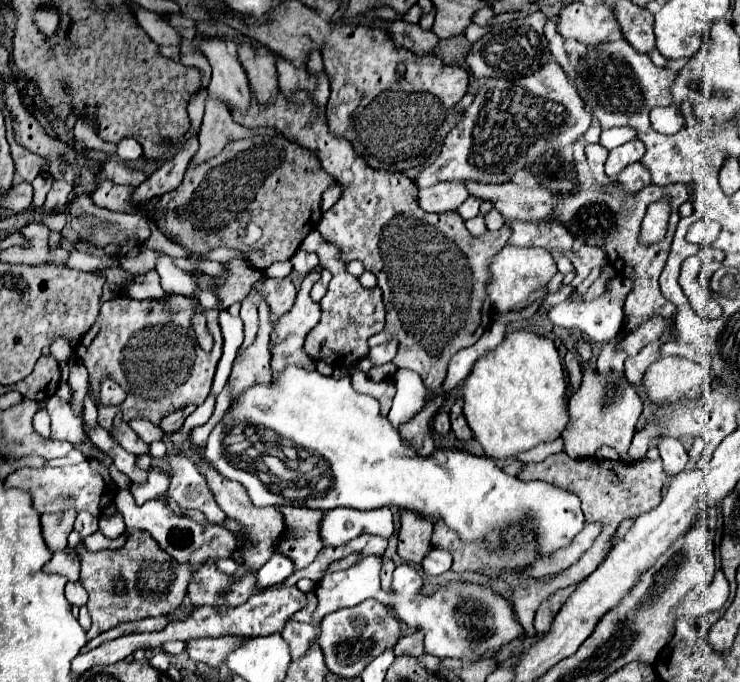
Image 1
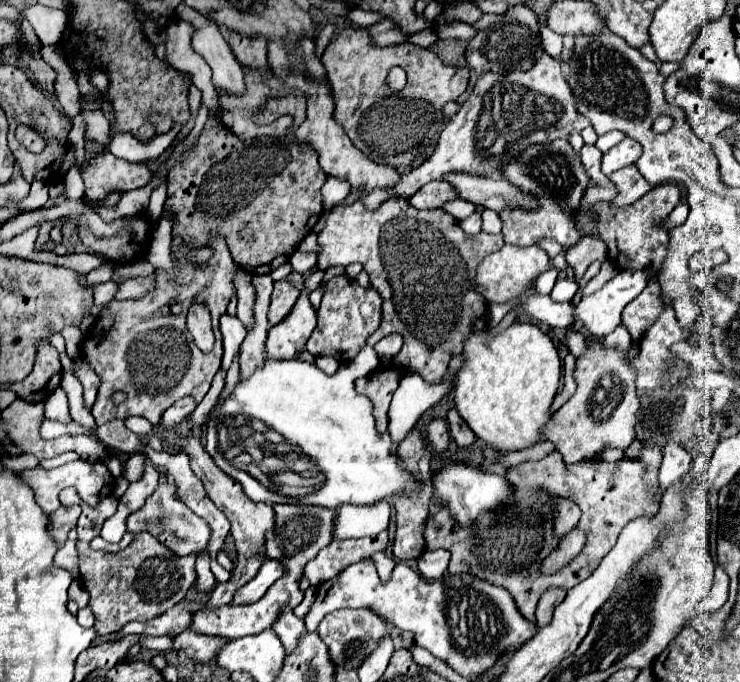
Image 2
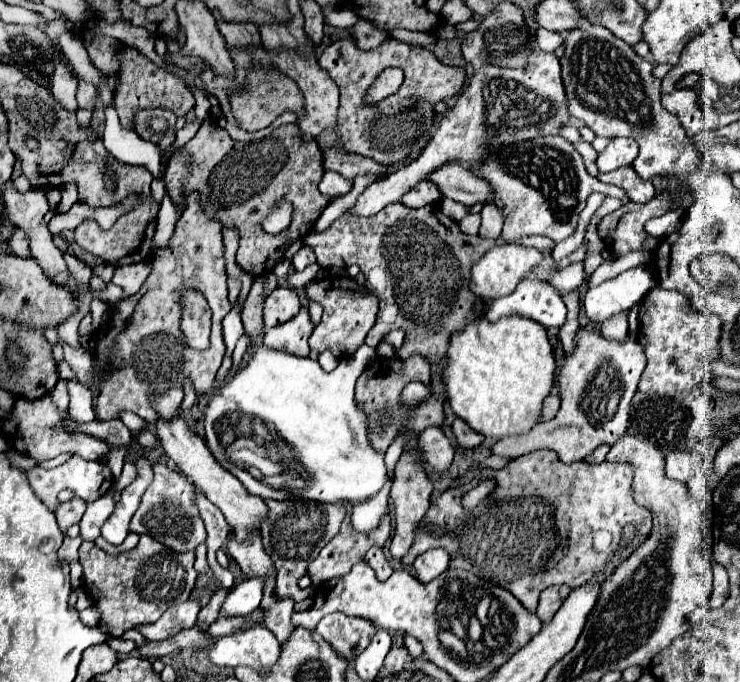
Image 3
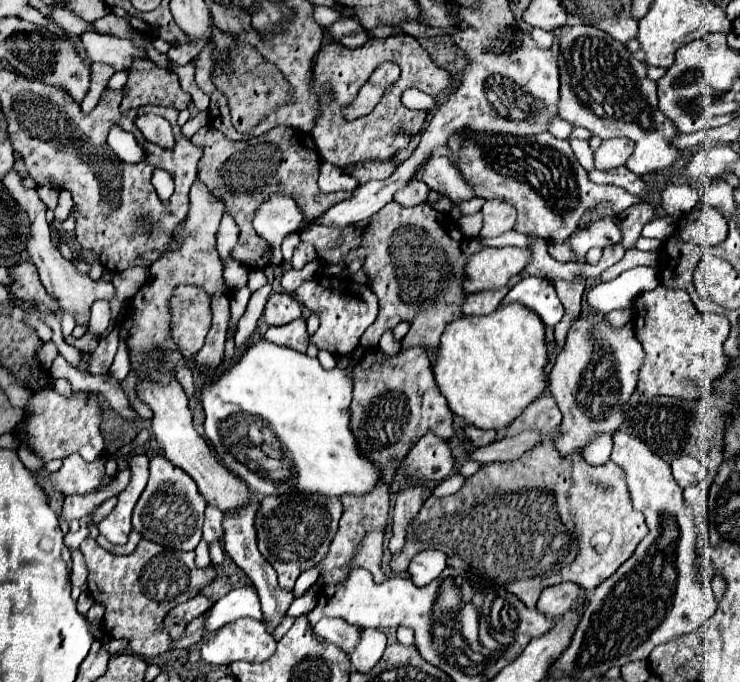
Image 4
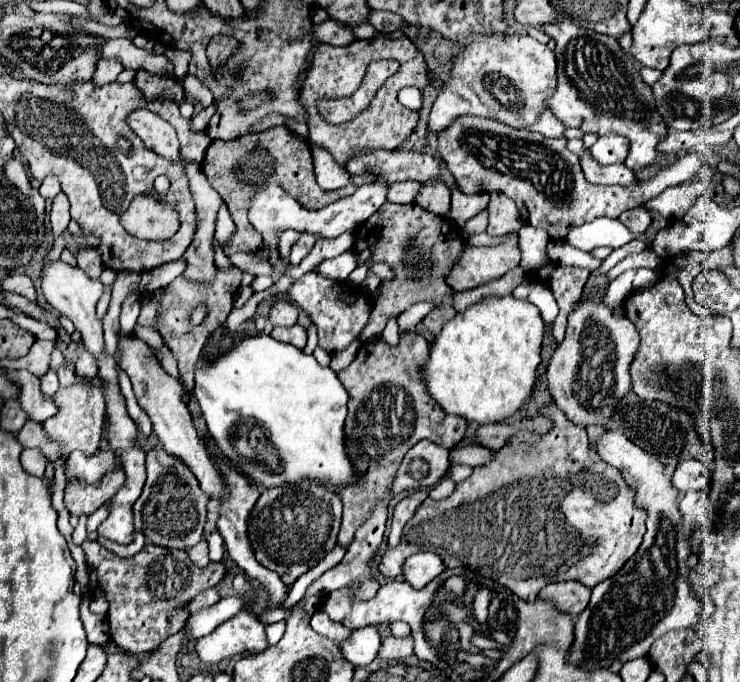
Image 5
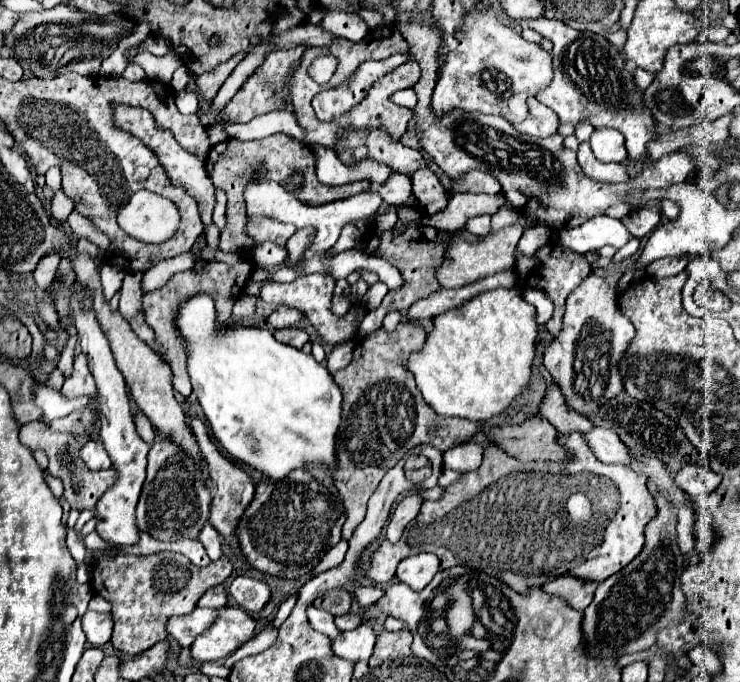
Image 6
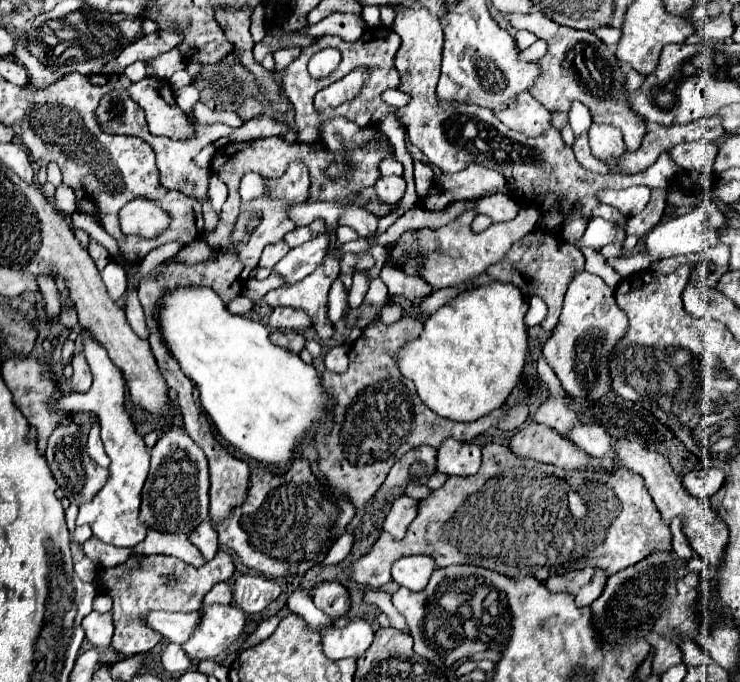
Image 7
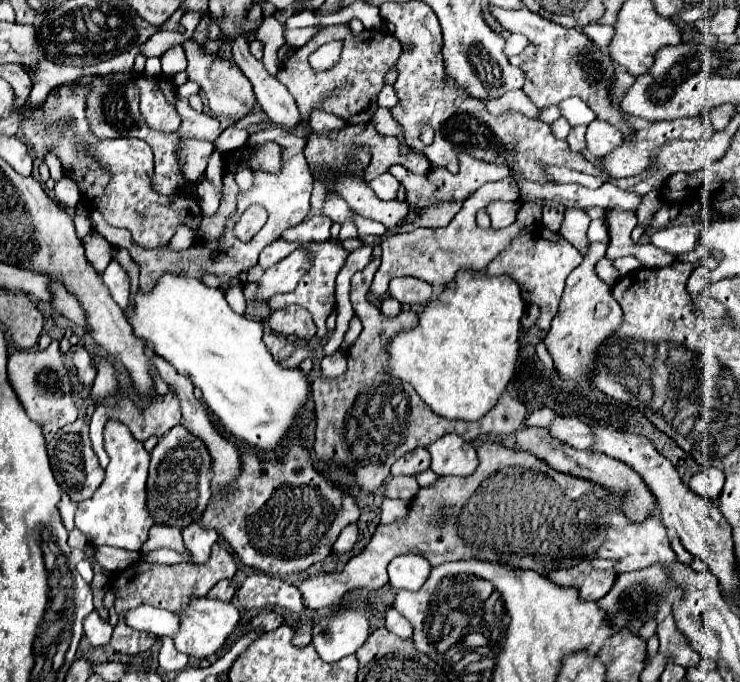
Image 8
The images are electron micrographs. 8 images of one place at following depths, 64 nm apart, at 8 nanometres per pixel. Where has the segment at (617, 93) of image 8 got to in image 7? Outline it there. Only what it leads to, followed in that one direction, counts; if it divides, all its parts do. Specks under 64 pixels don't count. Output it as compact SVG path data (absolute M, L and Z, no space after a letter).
M631 69L626 74L626 91L628 95L637 94L639 92L640 87L644 84L644 78L646 76L642 76L637 71Z

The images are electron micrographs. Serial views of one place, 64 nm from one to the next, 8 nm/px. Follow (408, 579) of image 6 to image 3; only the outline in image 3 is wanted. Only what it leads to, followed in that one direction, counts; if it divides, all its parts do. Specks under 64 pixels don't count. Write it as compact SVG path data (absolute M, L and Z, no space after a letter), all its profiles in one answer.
M428 550L414 560L416 576L422 582L430 582L438 578L446 568L448 568L448 552L444 550Z

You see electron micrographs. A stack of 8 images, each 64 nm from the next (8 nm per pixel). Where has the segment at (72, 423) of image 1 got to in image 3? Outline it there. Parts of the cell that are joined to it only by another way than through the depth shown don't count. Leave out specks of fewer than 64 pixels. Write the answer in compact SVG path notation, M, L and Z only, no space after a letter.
M60 380L60 384L56 384L56 388L52 390L52 402L54 402L62 412L66 412L66 408L68 408L68 390L66 390L64 380Z

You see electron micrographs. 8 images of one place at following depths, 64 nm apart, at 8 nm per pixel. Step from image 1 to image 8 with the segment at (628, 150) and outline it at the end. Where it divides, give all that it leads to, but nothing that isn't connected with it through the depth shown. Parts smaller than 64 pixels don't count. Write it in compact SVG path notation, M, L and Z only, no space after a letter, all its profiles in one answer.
M594 120L586 132L586 144L594 156L610 154L616 146L620 146L620 130L608 122Z

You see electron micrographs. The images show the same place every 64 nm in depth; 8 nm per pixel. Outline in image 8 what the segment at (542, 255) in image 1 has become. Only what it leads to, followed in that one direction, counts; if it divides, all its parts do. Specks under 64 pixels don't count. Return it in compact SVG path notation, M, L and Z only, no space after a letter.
M512 176L500 180L500 182L489 182L480 187L472 196L466 199L462 204L462 210L452 218L452 222L444 228L416 228L412 232L404 232L404 234L394 234L385 236L385 227L372 220L372 218L364 218L356 212L352 212L346 204L346 200L342 200L340 196L330 194L326 198L326 204L322 208L324 214L330 216L332 222L344 224L346 220L352 220L358 228L358 234L362 237L375 235L382 236L382 264L374 276L370 294L374 298L384 298L384 294L388 292L388 282L394 276L414 276L420 278L428 284L432 284L434 288L442 290L444 286L448 286L450 282L454 282L456 274L460 270L470 270L470 272L482 272L486 270L486 266L516 238L520 236L528 226L532 226L536 220L542 220L542 204L540 202L528 202L520 208L514 224L510 224L508 228L488 228L488 230L480 230L474 222L474 216L478 210L485 208L490 200L500 199L504 201L513 201L520 198L520 188L516 184L516 180Z

